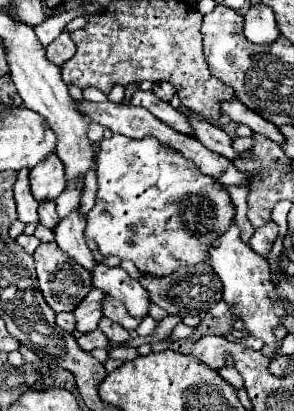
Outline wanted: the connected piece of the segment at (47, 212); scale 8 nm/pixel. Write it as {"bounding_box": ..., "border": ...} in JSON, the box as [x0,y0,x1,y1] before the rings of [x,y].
{"bounding_box":[39,201,59,229],"border":[[[41,201],[39,203],[39,223],[49,227],[49,229],[55,229],[57,223],[59,223],[59,217],[57,217],[57,211],[55,211],[55,203],[53,201]]]}

